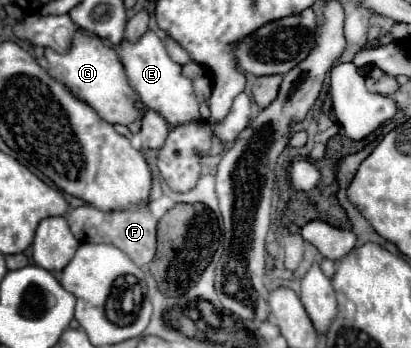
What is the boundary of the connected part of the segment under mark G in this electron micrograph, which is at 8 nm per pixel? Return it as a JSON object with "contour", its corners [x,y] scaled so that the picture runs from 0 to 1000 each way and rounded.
{"contour":[[[182,95],[178,129],[163,152],[134,152],[129,141],[109,141],[109,164],[119,181],[119,216],[139,233],[148,233],[182,279],[217,296],[246,342],[280,359],[314,359],[324,353],[343,319],[328,313],[328,261],[309,239],[309,216],[299,198],[299,181],[290,175],[280,135],[241,106],[212,106],[202,95]]]}

